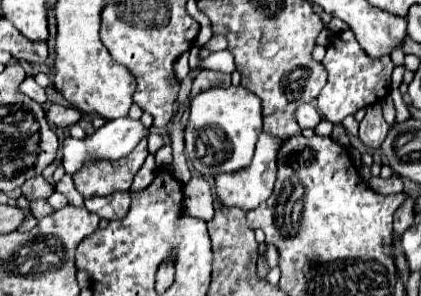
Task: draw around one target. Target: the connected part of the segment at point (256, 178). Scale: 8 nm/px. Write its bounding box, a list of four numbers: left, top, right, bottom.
[215,132,287,212]

